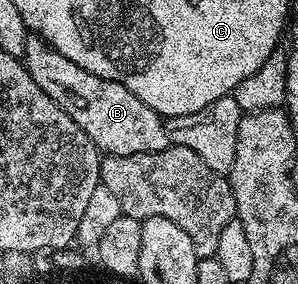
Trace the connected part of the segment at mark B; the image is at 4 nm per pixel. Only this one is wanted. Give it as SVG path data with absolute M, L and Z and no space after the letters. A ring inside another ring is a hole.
M29 33L26 40L26 52L22 59L26 72L30 72L30 80L58 104L94 140L94 144L105 155L134 156L162 152L170 145L168 128L165 119L160 117L150 104L142 104L130 88L118 84L114 80L106 80L102 76L94 76L94 72L86 72L86 68L78 68L74 60L66 60L62 52L58 52L50 43L44 42L37 34Z

